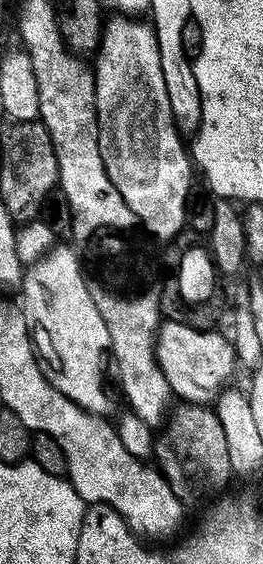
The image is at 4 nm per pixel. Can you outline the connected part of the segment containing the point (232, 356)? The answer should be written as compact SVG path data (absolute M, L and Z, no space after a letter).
M187 321L161 322L156 332L156 363L177 400L211 404L231 380L228 378L231 377L232 370L238 367L236 351L229 336L219 335L218 332L216 329L200 331L197 327L191 327Z

